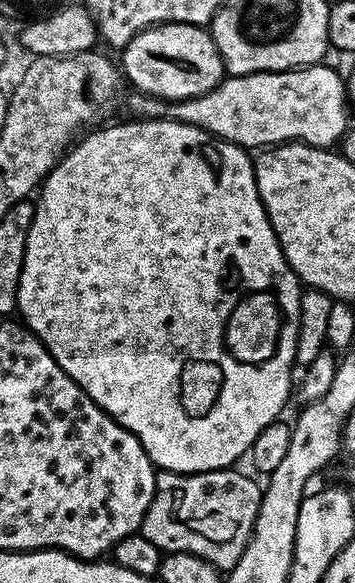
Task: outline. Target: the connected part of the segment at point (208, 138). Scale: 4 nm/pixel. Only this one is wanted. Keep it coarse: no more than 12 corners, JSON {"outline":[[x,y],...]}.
{"outline":[[99,127],[16,312],[155,469],[291,399],[304,288],[247,149]]}

